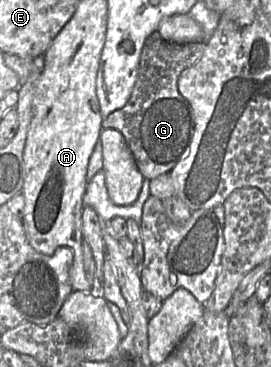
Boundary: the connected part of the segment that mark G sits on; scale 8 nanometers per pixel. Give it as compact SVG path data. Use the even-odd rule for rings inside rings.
M157 30L152 32L144 42L137 79L128 102L103 119L102 128L121 132L140 173L146 179L170 172L189 151L194 134L194 114L179 92L178 78L183 70L202 57L205 46L204 41L169 42Z

